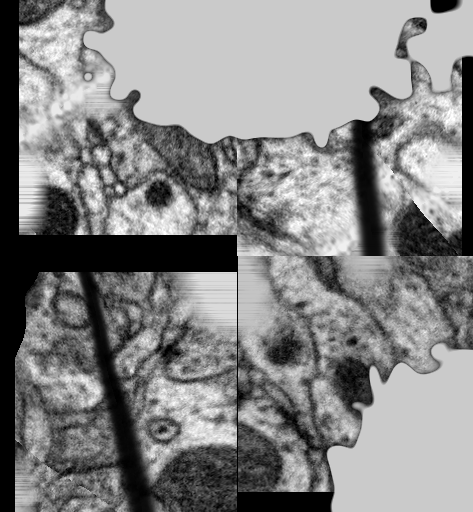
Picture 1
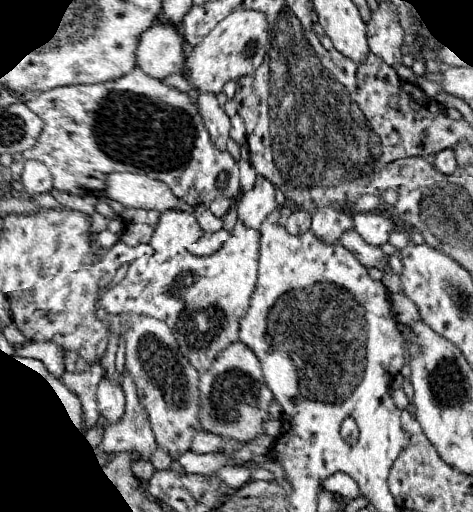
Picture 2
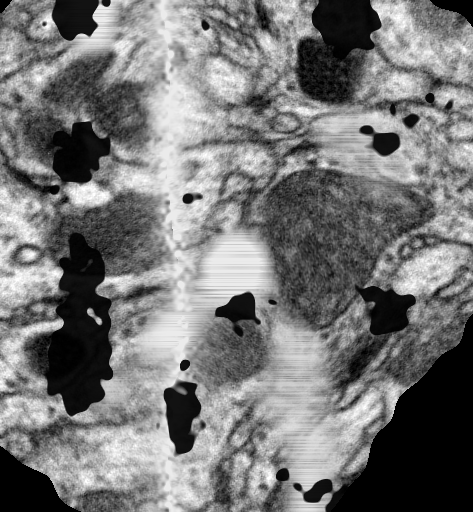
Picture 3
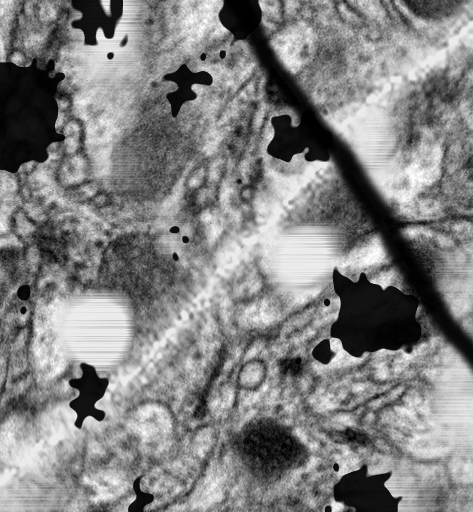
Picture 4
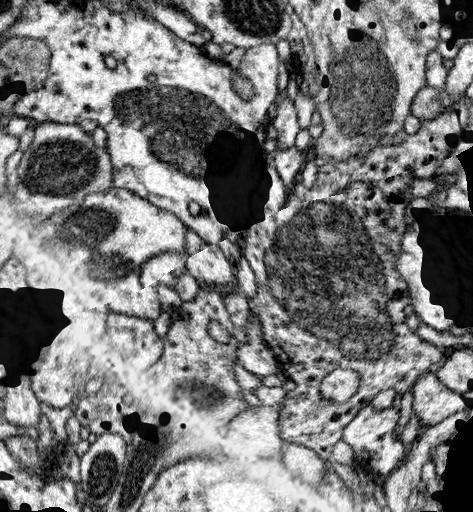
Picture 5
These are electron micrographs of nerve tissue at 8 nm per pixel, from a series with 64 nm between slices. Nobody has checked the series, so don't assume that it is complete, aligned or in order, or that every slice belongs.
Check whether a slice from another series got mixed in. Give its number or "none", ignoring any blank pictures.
none

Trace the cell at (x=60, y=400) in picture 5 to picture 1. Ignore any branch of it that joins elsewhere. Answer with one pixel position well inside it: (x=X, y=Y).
(x=310, y=194)

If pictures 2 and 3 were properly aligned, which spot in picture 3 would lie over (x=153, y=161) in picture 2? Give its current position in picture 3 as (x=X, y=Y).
(x=307, y=70)

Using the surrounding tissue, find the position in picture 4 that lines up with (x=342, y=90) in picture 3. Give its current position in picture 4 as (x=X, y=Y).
(x=241, y=449)

